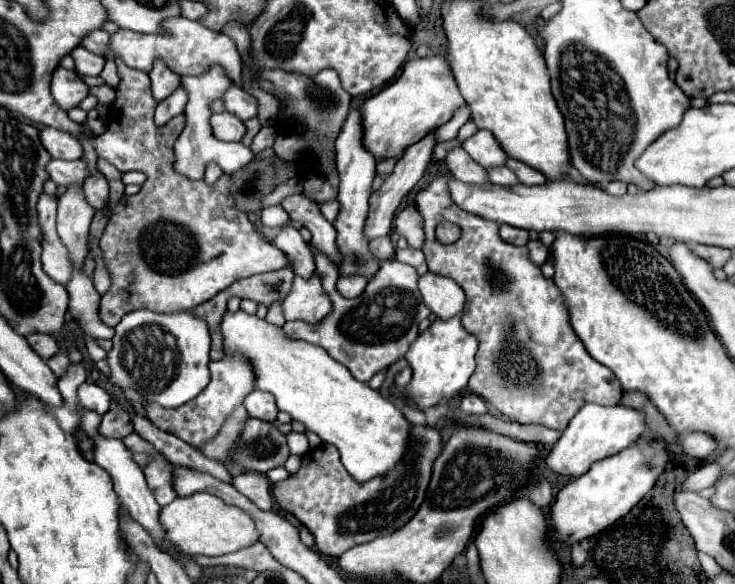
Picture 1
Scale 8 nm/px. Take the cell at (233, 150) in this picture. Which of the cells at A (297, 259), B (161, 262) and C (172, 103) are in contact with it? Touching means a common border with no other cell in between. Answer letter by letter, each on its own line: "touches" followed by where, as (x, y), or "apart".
A: apart
B: touches (174, 155)
C: touches (187, 97)

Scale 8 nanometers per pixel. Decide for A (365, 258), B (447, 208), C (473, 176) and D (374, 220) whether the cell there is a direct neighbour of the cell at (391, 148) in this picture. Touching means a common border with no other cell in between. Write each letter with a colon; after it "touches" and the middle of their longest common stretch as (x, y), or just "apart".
A: touches (363, 134)
B: apart
C: apart
D: touches (415, 143)

